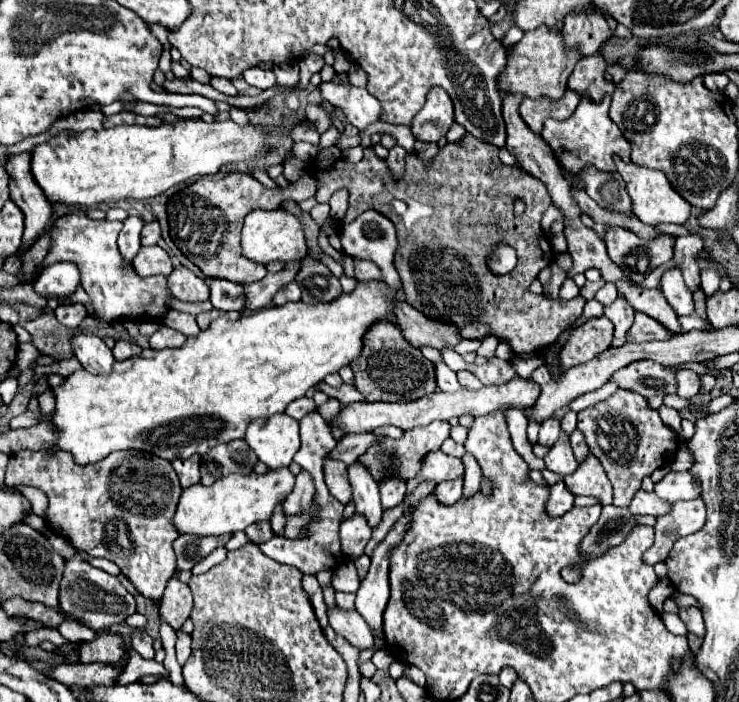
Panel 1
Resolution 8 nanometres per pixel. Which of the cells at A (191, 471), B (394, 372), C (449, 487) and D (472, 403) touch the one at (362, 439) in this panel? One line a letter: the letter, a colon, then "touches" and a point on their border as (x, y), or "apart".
A: apart
B: apart
C: apart
D: touches (358, 432)

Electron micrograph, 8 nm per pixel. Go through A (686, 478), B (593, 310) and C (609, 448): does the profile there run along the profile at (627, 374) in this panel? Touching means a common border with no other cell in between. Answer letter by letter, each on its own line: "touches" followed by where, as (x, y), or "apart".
A: apart
B: apart
C: touches (632, 391)

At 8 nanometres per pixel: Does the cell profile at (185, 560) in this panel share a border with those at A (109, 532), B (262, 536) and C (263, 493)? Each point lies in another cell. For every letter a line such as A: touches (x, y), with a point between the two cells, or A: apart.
A: touches (174, 552)
B: apart
C: touches (199, 536)

